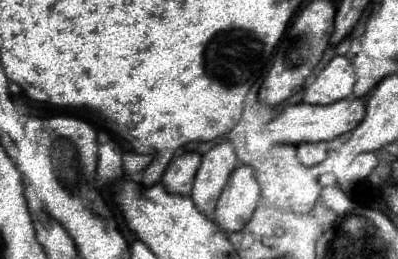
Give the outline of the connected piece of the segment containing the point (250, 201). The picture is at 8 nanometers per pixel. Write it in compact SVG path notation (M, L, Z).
M237 165L227 187L217 199L215 221L227 233L241 231L259 203L261 191L251 165Z

